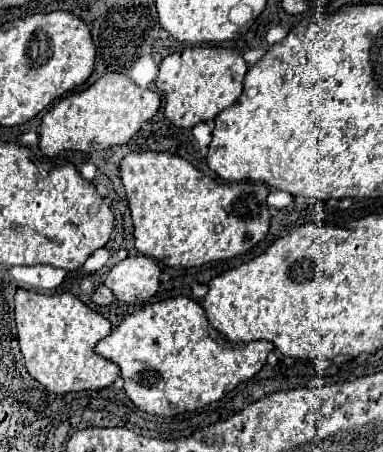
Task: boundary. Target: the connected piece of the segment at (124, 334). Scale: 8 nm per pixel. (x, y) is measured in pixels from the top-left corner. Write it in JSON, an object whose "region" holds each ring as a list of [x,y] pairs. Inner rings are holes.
{"region":[[[173,297],[147,305],[129,315],[111,335],[101,339],[93,351],[119,367],[125,381],[123,391],[137,409],[151,415],[175,417],[185,411],[207,407],[223,399],[225,393],[233,391],[239,383],[251,379],[265,365],[267,355],[273,351],[273,345],[269,341],[253,341],[241,347],[231,347],[225,339],[217,335],[217,329],[209,325],[207,315],[197,301],[189,297]]]}

